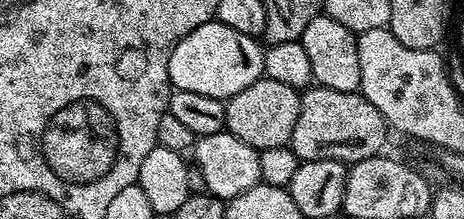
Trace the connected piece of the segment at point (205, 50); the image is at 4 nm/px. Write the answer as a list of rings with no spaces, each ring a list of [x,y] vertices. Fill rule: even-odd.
[[[213,18],[186,34],[174,46],[168,63],[168,79],[176,90],[194,90],[194,94],[210,94],[210,98],[227,101],[228,97],[246,90],[264,76],[264,48],[255,36],[238,34],[230,26]]]

